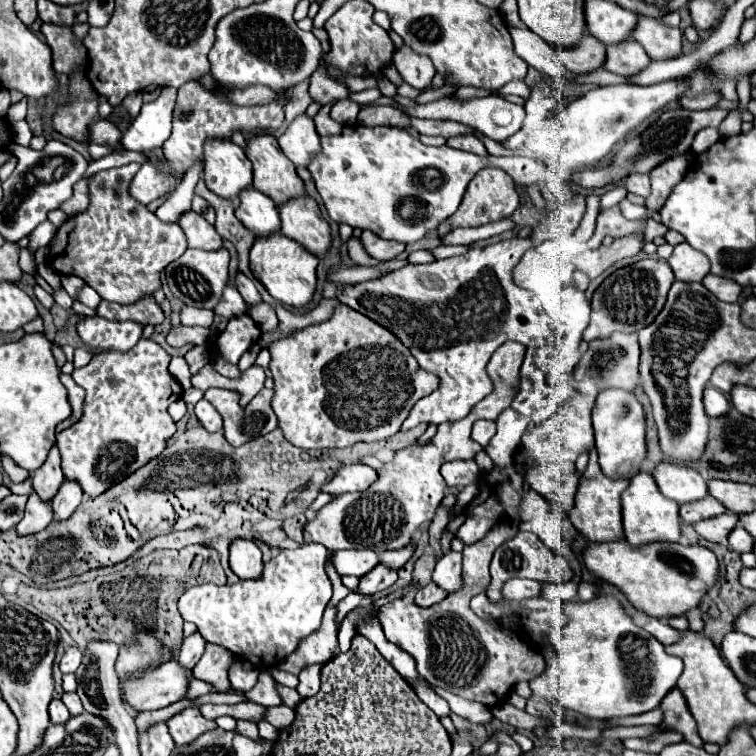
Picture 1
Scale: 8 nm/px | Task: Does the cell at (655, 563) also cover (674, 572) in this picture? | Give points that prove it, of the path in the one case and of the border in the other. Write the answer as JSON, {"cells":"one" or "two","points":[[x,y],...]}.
{"cells":"one","points":[[665,571]]}

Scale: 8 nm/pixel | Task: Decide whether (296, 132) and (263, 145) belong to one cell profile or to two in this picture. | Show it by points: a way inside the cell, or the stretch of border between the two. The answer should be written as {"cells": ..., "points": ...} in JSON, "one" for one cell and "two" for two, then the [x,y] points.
{"cells":"two","points":[[278,140],[282,152],[297,167]]}

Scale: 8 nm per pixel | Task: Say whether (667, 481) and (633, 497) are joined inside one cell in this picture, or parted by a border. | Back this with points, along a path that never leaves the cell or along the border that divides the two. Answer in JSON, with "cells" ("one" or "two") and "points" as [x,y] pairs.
{"cells":"two","points":[[650,470],[660,492],[666,498],[675,500],[679,505]]}

